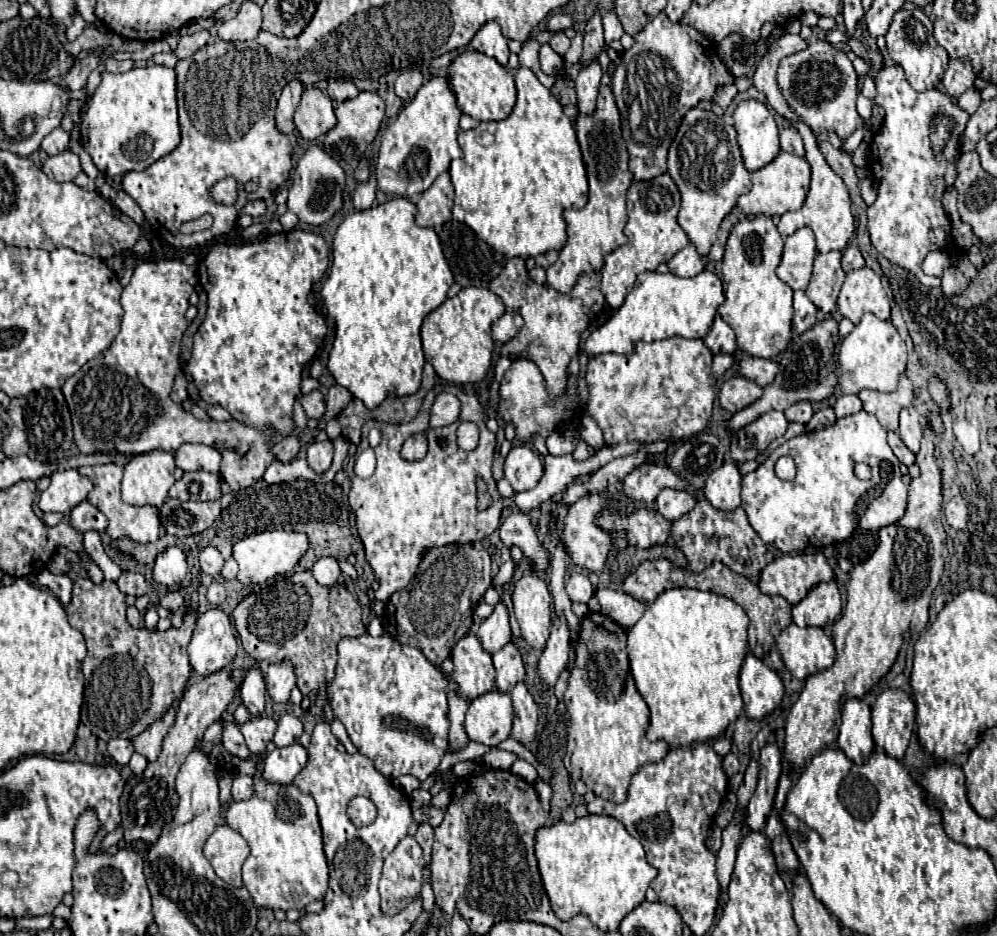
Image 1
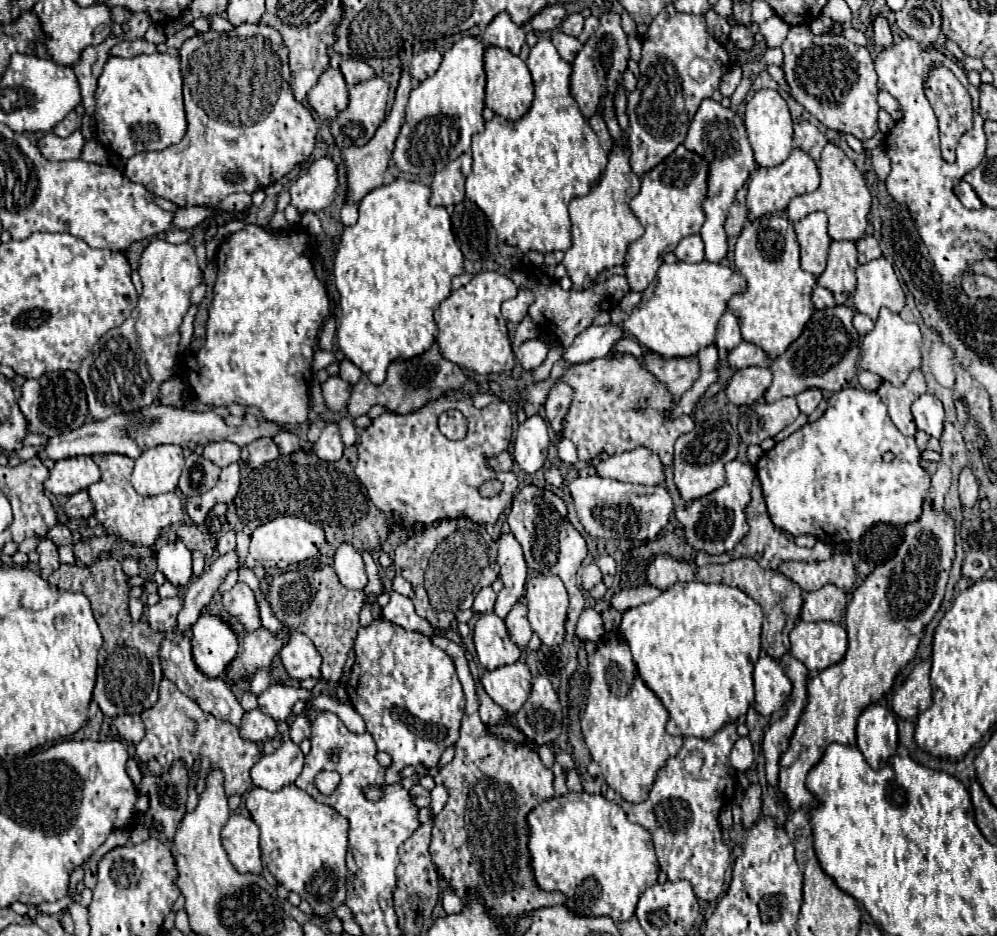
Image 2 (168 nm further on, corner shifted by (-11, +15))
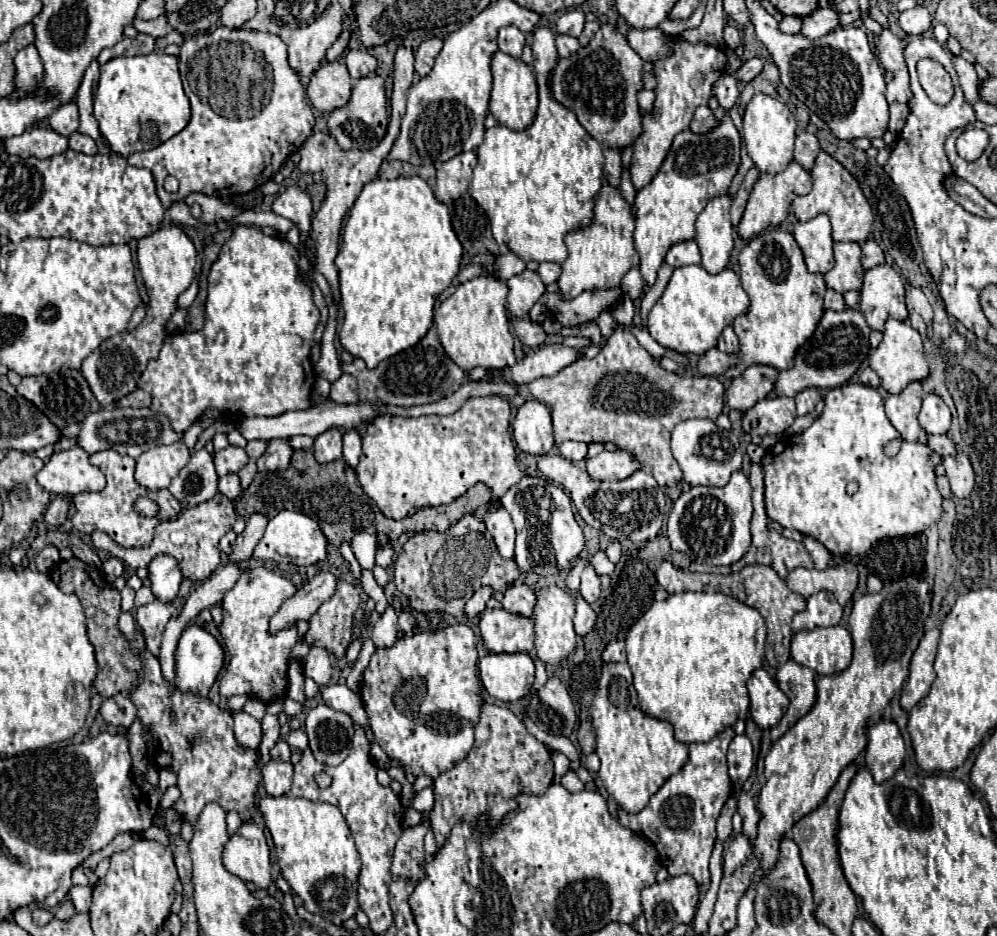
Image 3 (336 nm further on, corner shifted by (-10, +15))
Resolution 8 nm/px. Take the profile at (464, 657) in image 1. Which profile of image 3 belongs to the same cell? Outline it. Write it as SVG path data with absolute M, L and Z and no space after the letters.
M487 609L479 617L479 631L489 653L533 651L533 619L507 613L505 609Z

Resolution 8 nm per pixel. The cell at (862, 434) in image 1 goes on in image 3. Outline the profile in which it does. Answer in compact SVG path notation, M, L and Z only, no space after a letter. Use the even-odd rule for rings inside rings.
M843 383L825 395L825 409L821 417L803 433L779 439L761 459L765 475L765 507L771 521L785 529L797 529L803 535L815 537L835 555L865 555L883 537L915 535L939 521L941 493L935 485L935 465L941 455L923 443L903 441L895 457L885 455L885 445L891 439L901 439L897 429L889 423L883 397L877 389L863 383ZM857 481L857 493L847 493L847 483Z

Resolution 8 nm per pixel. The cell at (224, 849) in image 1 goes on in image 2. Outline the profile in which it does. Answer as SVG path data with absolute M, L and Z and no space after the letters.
M232 813L230 821L222 829L222 845L238 873L260 875L262 861L258 843L260 843L258 825L250 817Z

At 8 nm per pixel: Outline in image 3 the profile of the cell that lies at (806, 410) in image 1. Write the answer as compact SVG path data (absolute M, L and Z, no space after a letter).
M813 387L797 393L797 395L795 395L797 415L807 415L807 413L811 413L811 411L815 409L815 403L817 403L819 399L821 399L821 395L819 395L819 391L813 389Z

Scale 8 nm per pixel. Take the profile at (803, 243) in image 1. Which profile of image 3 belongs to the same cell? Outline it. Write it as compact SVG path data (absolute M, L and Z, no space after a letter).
M817 215L811 221L797 221L793 237L803 251L805 265L811 273L827 273L833 267L833 239L827 215Z

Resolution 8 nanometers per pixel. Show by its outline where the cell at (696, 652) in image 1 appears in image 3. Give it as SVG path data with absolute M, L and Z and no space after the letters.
M675 593L665 601L653 601L645 615L627 631L625 643L627 663L633 673L641 709L651 717L669 721L677 741L685 745L707 743L725 727L733 727L739 717L744 721L750 717L745 683L751 673L761 667L765 647L765 621L757 609L723 593Z

